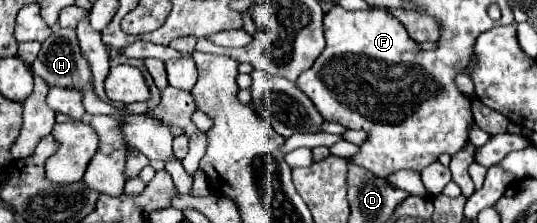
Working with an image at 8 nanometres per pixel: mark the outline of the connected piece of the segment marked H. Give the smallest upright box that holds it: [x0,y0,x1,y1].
[30,28,118,114]

